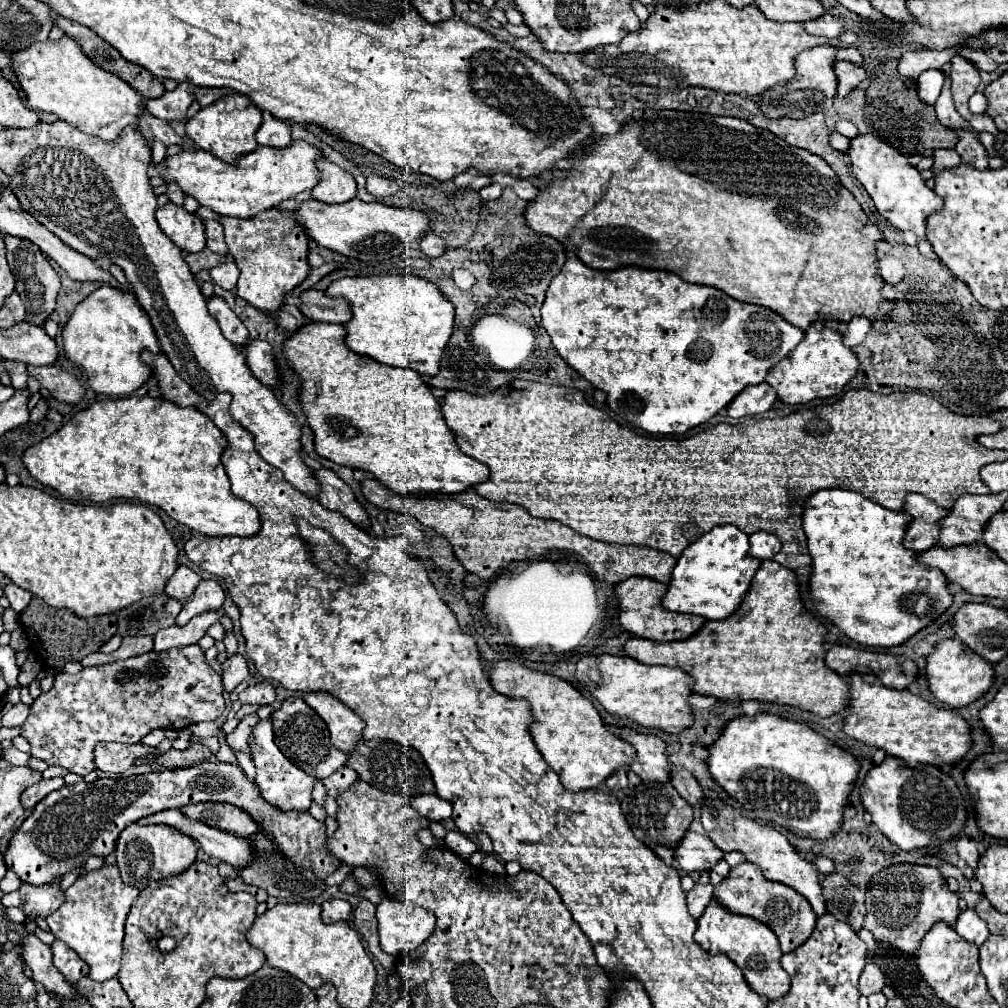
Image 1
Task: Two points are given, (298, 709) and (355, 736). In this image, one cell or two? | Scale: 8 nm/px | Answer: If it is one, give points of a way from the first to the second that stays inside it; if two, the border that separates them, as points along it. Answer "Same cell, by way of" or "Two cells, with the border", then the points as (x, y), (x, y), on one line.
Two cells, with the border (301, 695), (305, 703), (312, 707), (317, 712), (317, 715), (327, 724), (331, 743), (339, 751), (347, 753), (348, 756)

